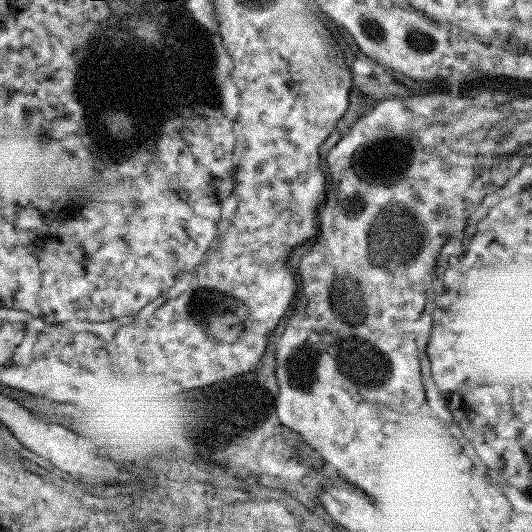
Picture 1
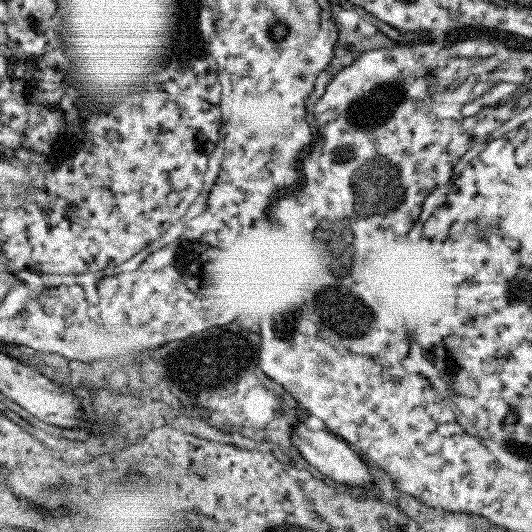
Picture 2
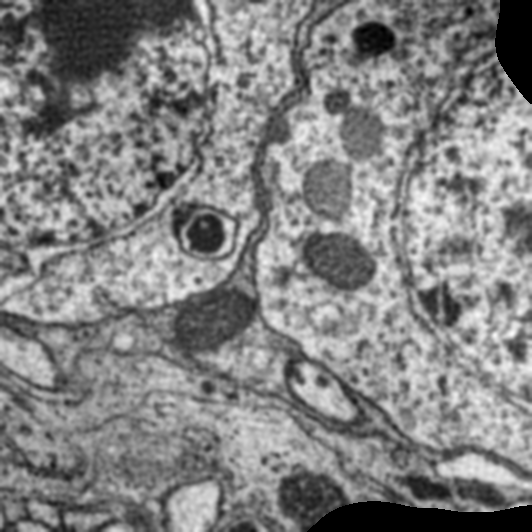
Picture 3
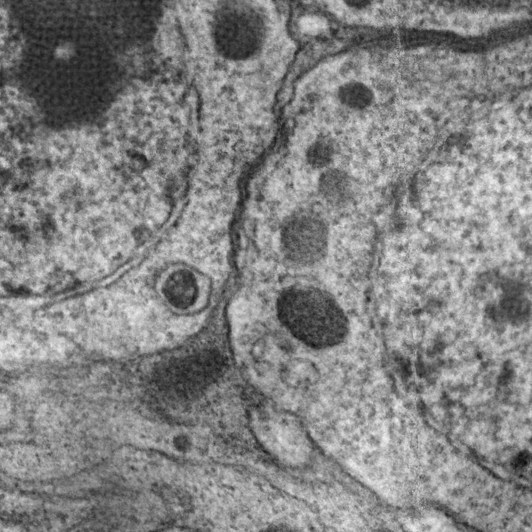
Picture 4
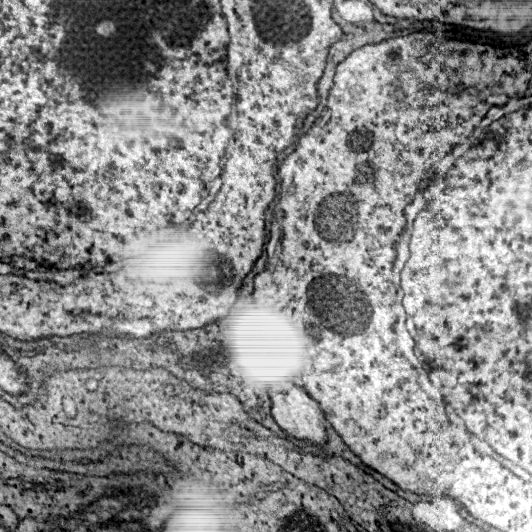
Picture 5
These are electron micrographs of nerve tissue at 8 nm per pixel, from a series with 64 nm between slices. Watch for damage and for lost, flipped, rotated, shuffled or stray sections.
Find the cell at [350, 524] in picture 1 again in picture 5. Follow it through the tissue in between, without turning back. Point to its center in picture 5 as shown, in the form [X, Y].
[300, 416]

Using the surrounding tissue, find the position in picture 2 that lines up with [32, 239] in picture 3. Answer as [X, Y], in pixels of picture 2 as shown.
[36, 266]

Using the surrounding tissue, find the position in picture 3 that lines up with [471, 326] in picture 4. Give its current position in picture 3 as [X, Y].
[496, 263]

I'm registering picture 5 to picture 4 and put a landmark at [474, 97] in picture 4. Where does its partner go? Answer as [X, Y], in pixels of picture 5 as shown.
[512, 94]

